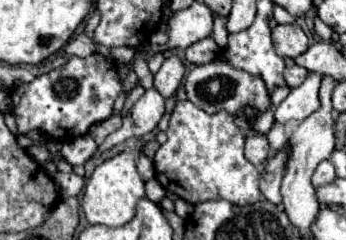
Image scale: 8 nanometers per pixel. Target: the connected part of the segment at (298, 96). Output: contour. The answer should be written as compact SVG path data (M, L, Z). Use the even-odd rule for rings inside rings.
M310 73L306 81L300 87L290 89L288 97L278 105L276 109L276 121L304 121L310 113L318 109L318 83L322 81L322 75Z

